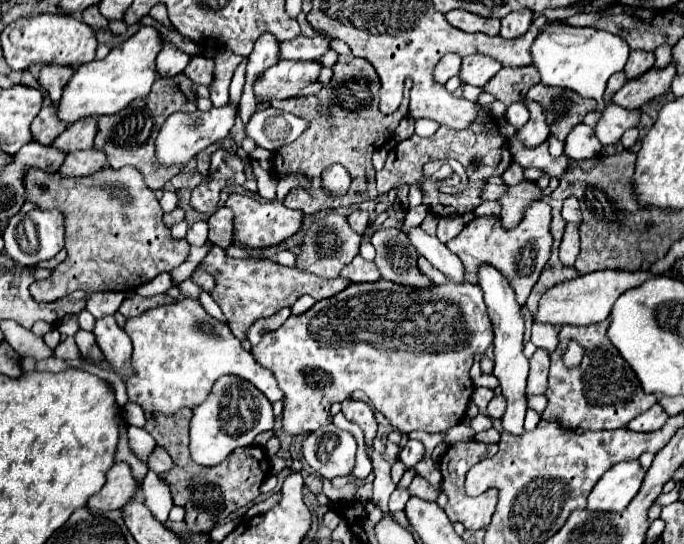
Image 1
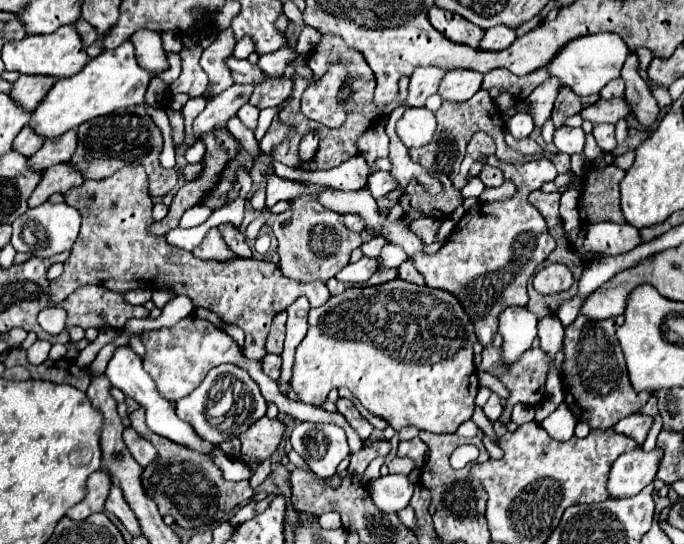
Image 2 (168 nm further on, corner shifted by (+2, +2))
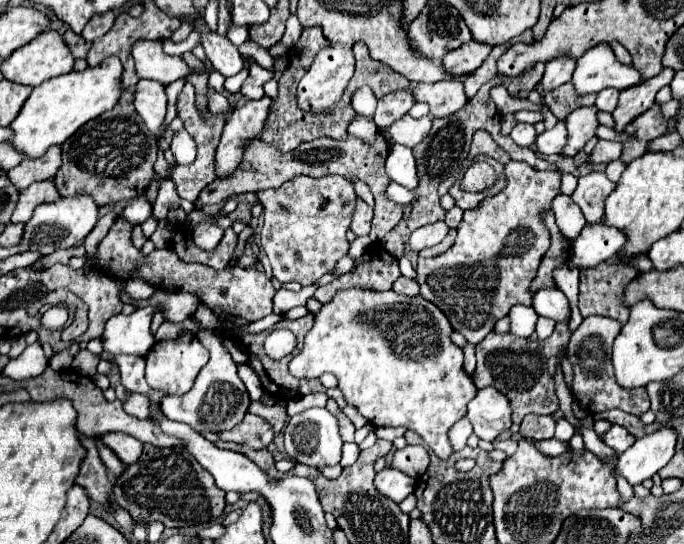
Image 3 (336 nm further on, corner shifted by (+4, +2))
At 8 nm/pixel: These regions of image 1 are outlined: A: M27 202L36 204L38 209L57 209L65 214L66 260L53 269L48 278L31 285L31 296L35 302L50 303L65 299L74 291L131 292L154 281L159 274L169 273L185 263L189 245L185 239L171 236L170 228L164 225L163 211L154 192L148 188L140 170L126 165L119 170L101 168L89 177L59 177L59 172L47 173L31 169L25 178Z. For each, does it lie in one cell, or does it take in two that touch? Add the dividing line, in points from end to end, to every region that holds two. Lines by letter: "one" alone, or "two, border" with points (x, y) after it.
A: one

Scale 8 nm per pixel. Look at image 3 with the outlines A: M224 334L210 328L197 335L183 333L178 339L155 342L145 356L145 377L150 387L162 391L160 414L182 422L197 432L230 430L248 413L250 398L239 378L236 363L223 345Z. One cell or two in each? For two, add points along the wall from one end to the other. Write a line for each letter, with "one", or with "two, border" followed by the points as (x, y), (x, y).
A: two, border (197, 335), (197, 339), (208, 352), (205, 364), (186, 393), (165, 395)

